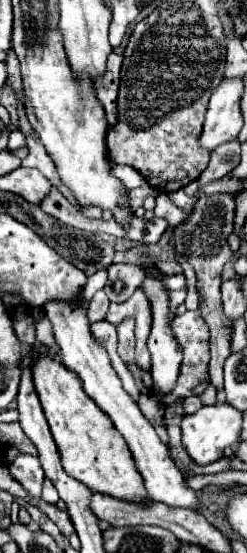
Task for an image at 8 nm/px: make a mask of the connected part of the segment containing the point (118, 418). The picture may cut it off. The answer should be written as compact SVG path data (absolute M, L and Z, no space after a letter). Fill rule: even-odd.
M99 269L95 275L91 275L87 279L87 285L83 287L81 301L77 301L77 303L47 303L45 305L45 313L49 315L49 319L53 323L55 341L57 341L59 351L61 351L61 363L81 379L83 391L97 403L97 407L105 415L109 415L109 419L113 421L117 431L125 437L125 441L131 449L131 455L137 463L137 469L145 479L145 487L147 487L151 499L161 501L169 507L177 507L177 509L183 507L183 509L199 511L201 503L199 503L197 493L185 485L185 477L179 471L179 467L175 465L173 457L169 455L167 445L161 443L155 427L141 415L141 409L137 407L137 403L125 393L125 389L121 387L121 379L113 371L105 349L91 335L91 329L89 329L91 325L87 319L87 305L89 305L91 297L95 295L95 291L105 285L105 281L107 281L107 269Z

